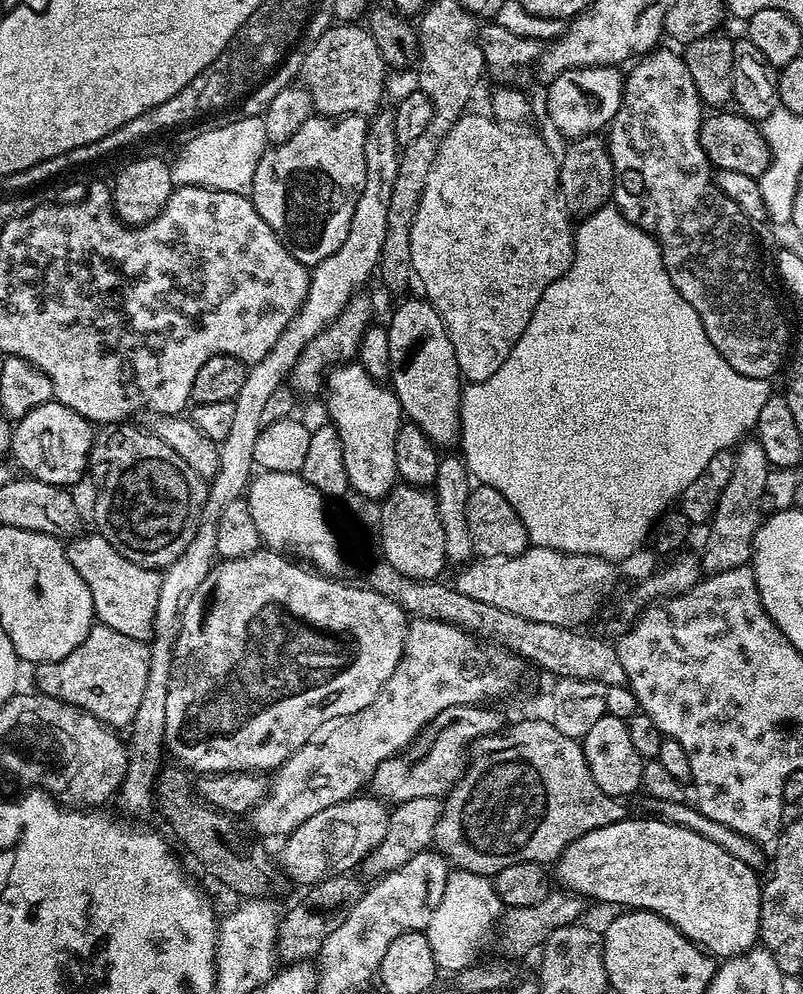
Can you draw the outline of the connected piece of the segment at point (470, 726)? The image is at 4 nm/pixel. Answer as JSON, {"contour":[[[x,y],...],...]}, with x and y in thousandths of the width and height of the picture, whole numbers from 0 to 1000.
{"contour":[[[572,708],[560,710],[555,717],[557,723],[548,732],[548,740],[538,744],[538,749],[529,755],[509,773],[498,773],[497,764],[489,763],[476,767],[461,786],[462,800],[492,811],[504,809],[516,803],[552,803],[575,783],[585,764],[585,751],[603,740],[613,740],[629,731],[626,724],[613,710]]]}

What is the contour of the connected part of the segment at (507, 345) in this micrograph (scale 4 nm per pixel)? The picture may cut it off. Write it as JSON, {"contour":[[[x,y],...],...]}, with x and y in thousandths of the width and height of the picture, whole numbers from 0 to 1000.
{"contour":[[[608,115],[574,117],[570,124],[555,135],[555,139],[550,139],[550,143],[543,147],[543,158],[535,167],[535,175],[531,175],[531,187],[526,191],[526,199],[518,208],[511,231],[511,260],[517,281],[521,286],[523,282],[524,288],[528,289],[527,297],[533,305],[539,306],[543,314],[553,321],[558,339],[565,348],[574,379],[590,386],[610,380],[610,376],[615,376],[620,368],[630,364],[635,352],[640,352],[645,340],[650,340],[655,328],[660,328],[660,320],[675,296],[680,296],[685,287],[695,280],[700,280],[700,276],[705,276],[717,255],[715,221],[702,208],[702,199],[697,195],[697,167],[694,154],[687,154],[682,150],[681,143],[663,133],[636,133],[636,131],[639,131],[636,128],[629,127],[623,121]]]}

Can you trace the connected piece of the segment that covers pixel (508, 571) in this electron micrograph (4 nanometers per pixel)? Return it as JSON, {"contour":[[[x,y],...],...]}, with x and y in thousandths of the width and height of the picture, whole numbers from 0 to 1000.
{"contour":[[[660,549],[648,558],[623,561],[595,561],[577,568],[572,575],[565,591],[585,603],[598,604],[605,609],[613,609],[626,615],[648,619],[660,625],[680,627],[704,631],[719,631],[735,614],[730,610],[732,604],[742,610],[751,604],[765,590],[767,577],[766,568],[747,559],[710,558],[706,555],[685,553],[682,550]]]}

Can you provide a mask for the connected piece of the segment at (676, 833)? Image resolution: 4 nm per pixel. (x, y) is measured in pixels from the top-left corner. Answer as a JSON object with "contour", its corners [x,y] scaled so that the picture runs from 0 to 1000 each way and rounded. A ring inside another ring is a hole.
{"contour":[[[816,823],[771,825],[760,831],[725,839],[691,866],[692,881],[709,897],[717,897],[733,906],[748,905],[752,909],[777,909],[782,915],[801,915],[836,928],[856,946],[872,951],[892,964],[925,962],[943,949],[946,941],[948,882],[943,874],[929,867],[915,865],[899,851],[864,839],[864,835],[831,829]]]}

